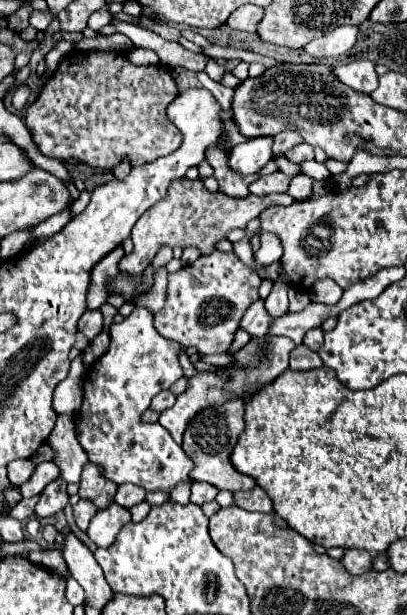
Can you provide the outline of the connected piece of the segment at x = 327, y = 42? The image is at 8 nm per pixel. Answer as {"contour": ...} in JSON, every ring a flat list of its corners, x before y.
{"contour":[[344,24,344,26,338,26,330,32,326,32,324,36,308,42,304,46,304,50,310,54,310,56,316,56,316,58,338,58,338,56,344,56,356,42,356,34,358,34,358,26,352,26,352,24]]}

